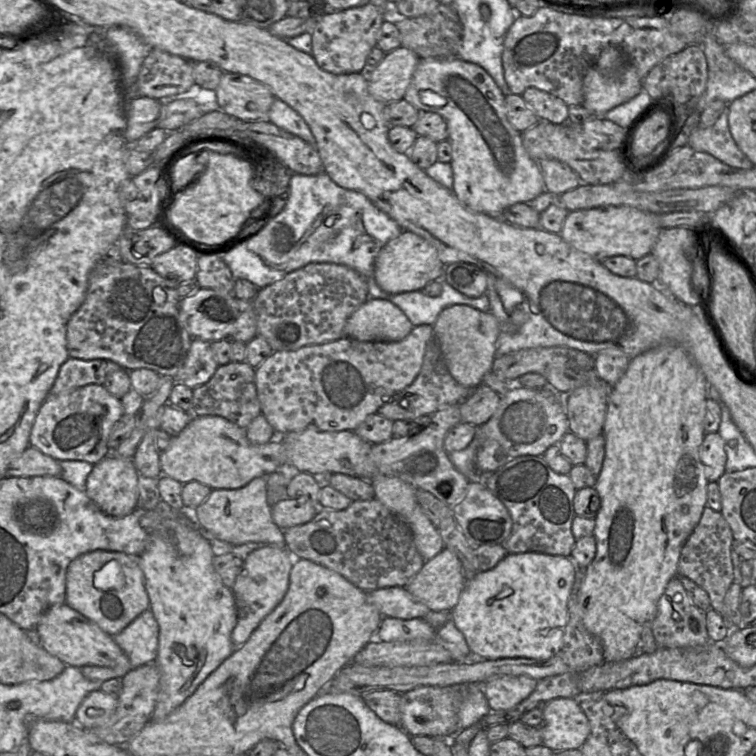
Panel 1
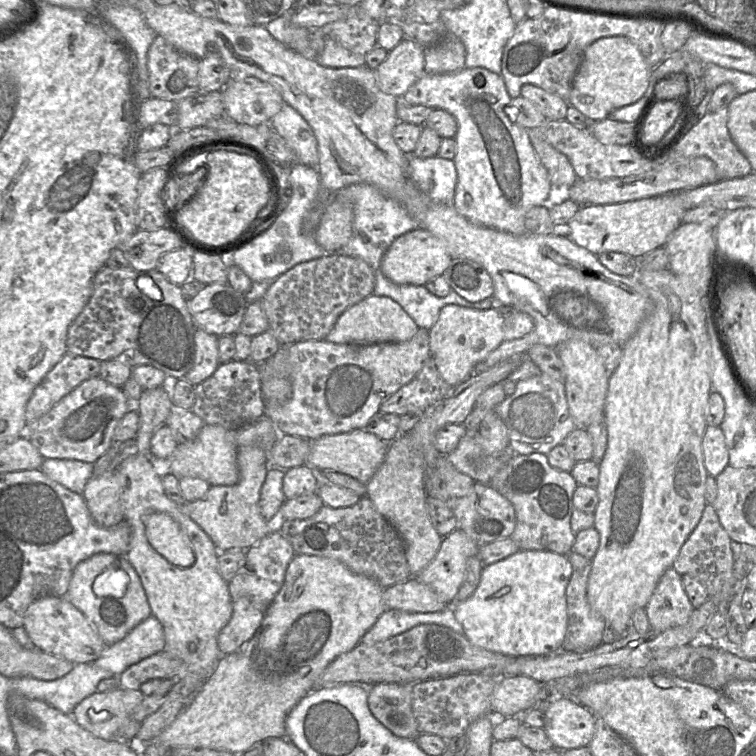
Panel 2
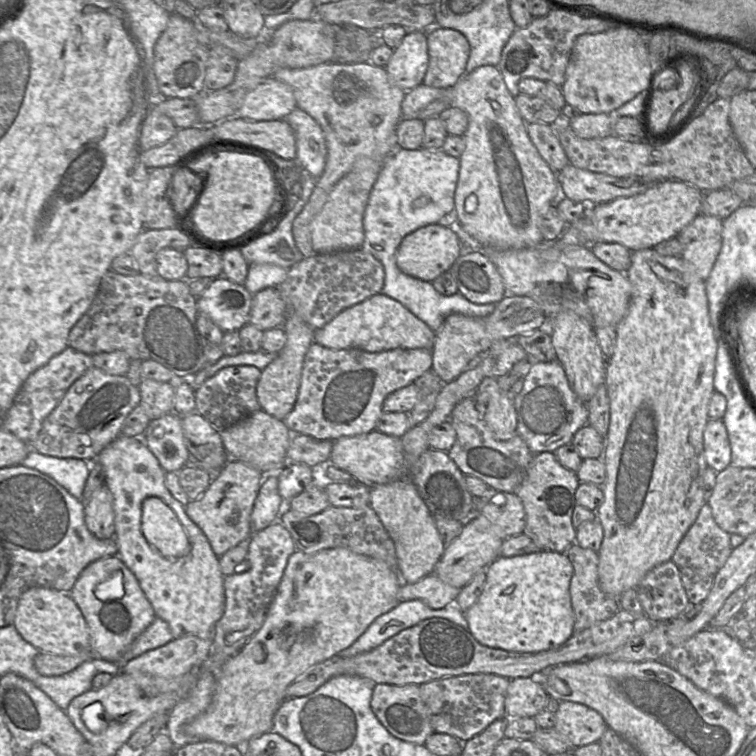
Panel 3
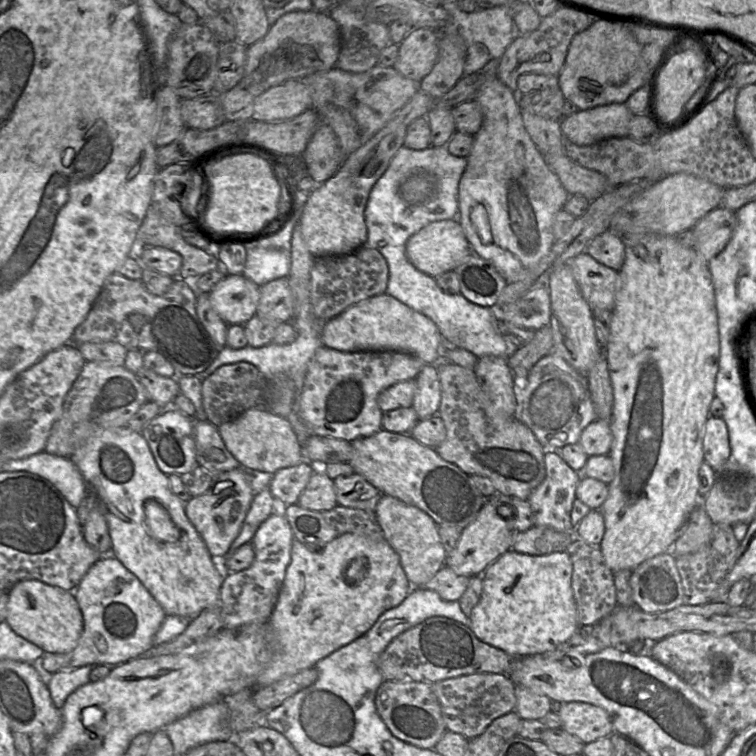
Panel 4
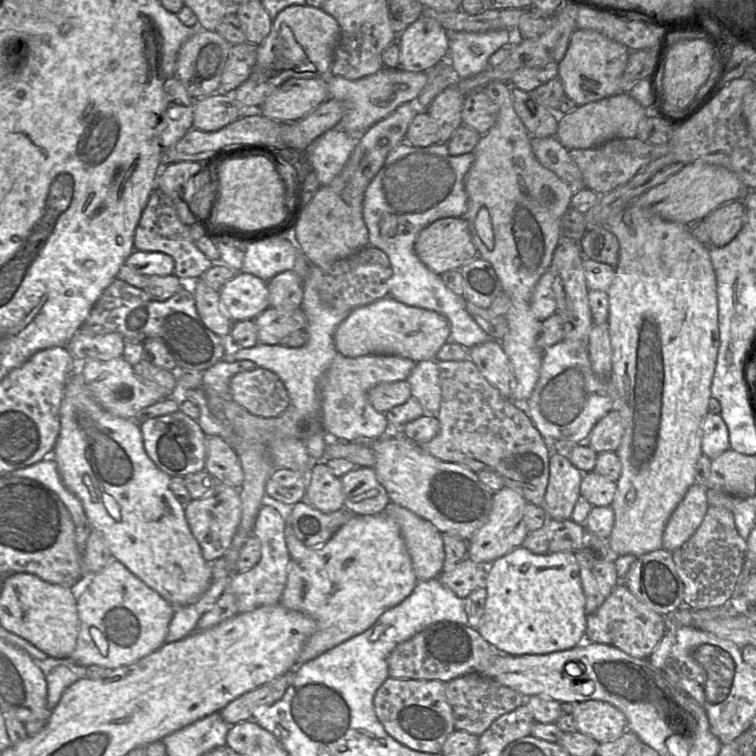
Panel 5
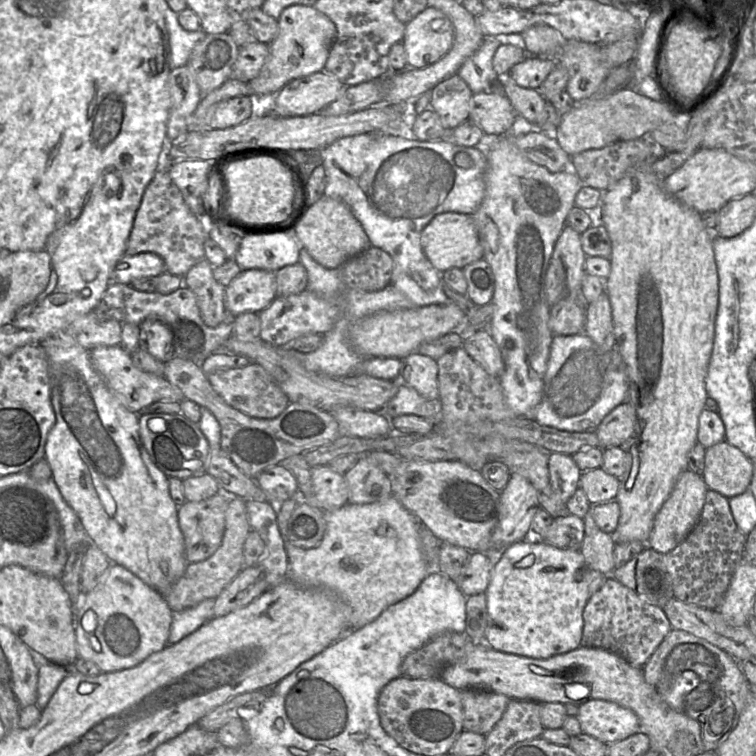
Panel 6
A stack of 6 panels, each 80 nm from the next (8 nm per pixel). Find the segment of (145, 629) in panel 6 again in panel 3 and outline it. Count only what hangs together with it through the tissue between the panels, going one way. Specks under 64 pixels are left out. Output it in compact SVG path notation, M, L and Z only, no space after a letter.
M118 555L103 557L87 565L77 578L70 595L87 623L90 634L89 648L75 656L40 651L34 658L34 666L41 675L62 675L93 658L117 663L135 638L156 618L137 578Z

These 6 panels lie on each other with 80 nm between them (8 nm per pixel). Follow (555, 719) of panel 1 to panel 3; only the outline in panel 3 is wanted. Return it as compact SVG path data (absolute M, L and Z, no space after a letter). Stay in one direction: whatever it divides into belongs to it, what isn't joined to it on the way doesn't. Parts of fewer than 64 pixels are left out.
M561 701L555 715L554 728L569 739L573 749L599 742L608 728L600 713L581 703Z

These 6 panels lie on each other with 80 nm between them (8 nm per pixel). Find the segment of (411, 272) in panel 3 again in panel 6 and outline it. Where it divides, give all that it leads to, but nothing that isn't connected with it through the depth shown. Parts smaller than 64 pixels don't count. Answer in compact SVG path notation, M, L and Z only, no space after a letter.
M446 212L435 216L421 232L421 246L430 263L439 272L465 266L483 259L484 250L471 215Z

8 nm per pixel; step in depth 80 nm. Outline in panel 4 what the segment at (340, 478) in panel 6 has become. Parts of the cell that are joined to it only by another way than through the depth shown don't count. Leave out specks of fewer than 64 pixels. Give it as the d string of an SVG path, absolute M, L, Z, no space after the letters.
M320 468L312 473L308 484L300 494L297 504L302 508L327 511L337 506L334 480Z

